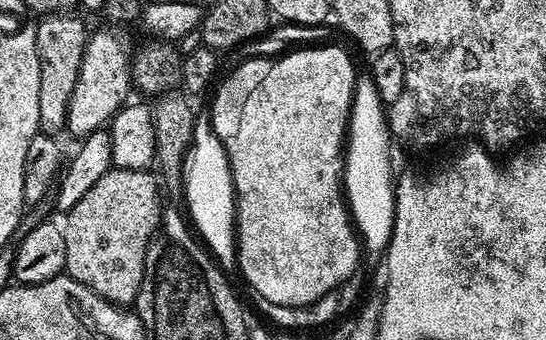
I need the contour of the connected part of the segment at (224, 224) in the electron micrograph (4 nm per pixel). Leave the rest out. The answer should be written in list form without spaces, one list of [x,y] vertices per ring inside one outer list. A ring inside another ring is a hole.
[[[209,110],[197,112],[194,121],[193,143],[186,153],[183,165],[183,194],[188,205],[188,217],[223,272],[237,270],[237,198],[234,195],[234,180],[231,178],[230,160],[226,148],[214,133],[213,117]]]

